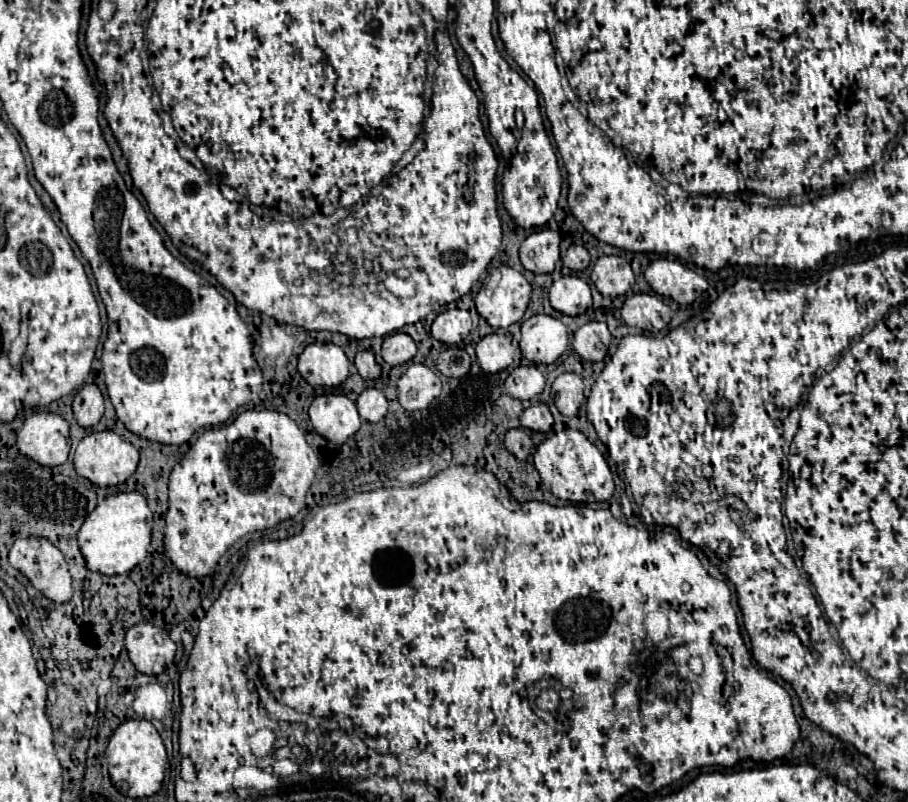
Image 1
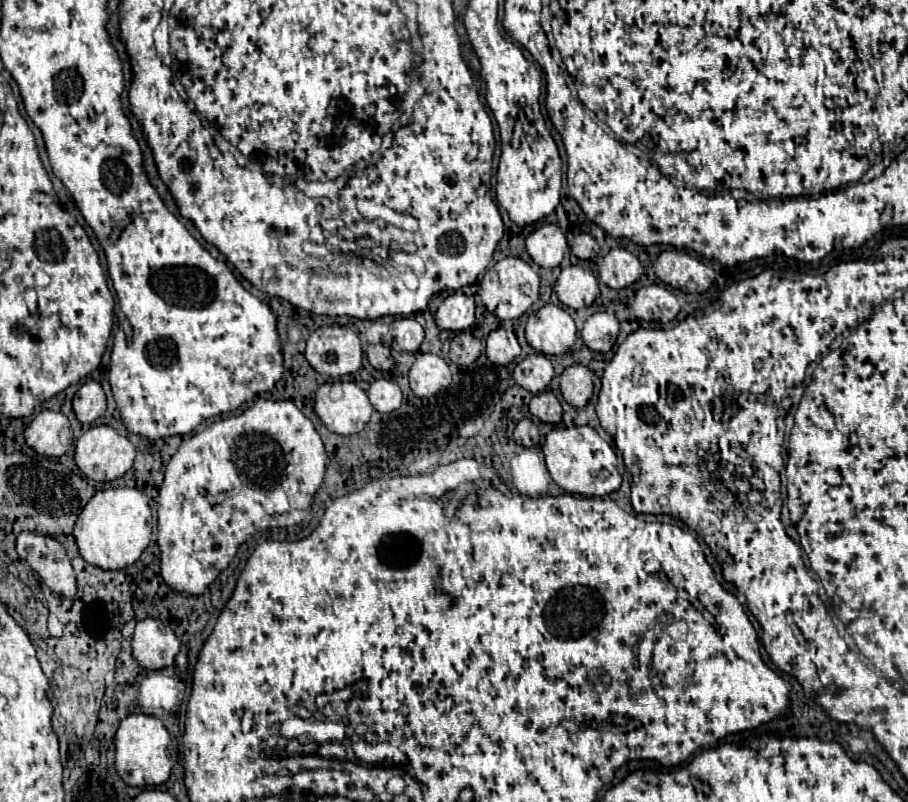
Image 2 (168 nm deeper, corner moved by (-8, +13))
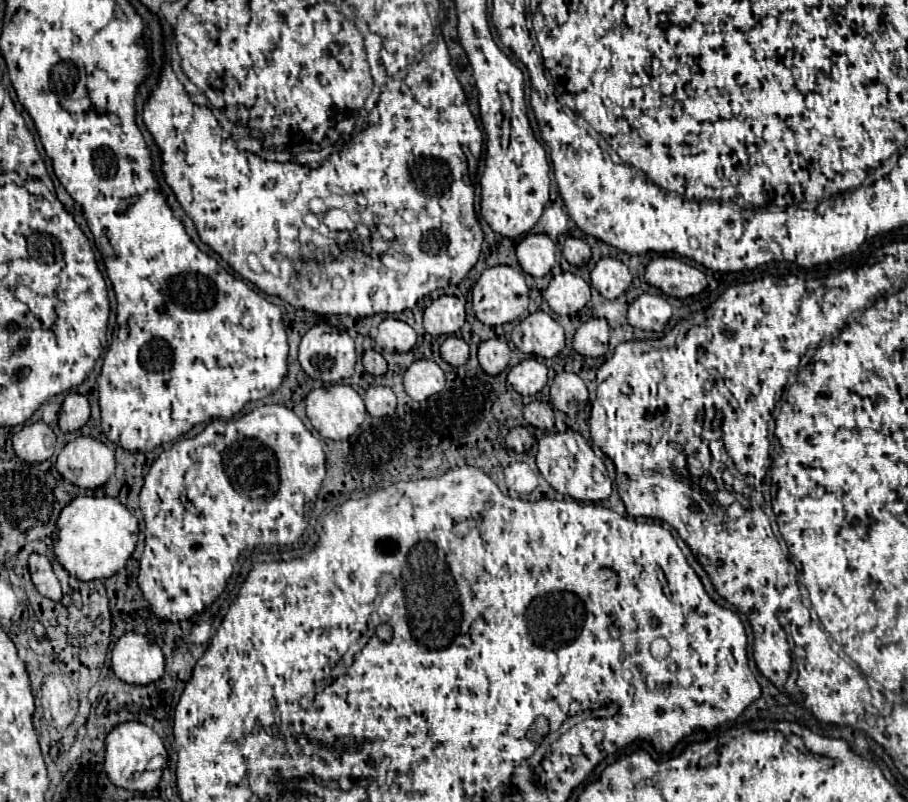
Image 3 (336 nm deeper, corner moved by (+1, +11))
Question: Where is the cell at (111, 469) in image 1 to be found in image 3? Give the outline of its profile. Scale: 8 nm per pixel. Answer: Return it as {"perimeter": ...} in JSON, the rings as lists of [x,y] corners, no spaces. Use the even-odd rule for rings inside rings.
{"perimeter":[[[79,435],[59,453],[57,469],[69,483],[97,489],[115,473],[115,453],[99,439]]]}

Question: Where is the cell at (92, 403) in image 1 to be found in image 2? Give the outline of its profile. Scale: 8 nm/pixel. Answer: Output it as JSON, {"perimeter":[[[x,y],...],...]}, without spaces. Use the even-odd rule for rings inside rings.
{"perimeter":[[[86,381],[74,395],[72,409],[80,423],[92,423],[106,411],[106,395],[98,381]]]}

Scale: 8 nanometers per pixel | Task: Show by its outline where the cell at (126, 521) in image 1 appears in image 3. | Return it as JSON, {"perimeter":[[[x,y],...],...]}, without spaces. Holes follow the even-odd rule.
{"perimeter":[[[83,495],[75,497],[57,519],[57,545],[55,555],[61,565],[77,579],[107,579],[125,567],[135,551],[139,537],[137,517],[115,497]]]}

